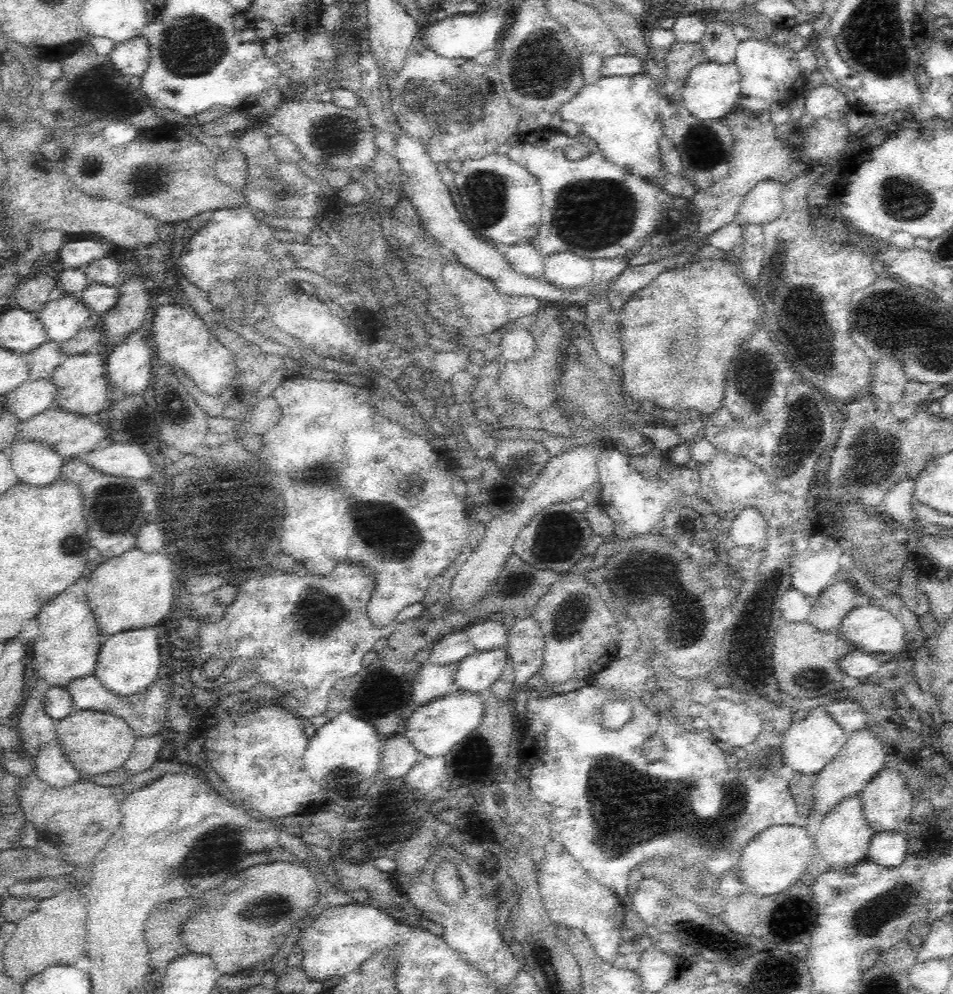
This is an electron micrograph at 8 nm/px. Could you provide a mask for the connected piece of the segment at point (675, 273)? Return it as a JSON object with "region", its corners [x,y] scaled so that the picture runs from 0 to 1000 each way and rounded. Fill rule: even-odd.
{"region":[[[738,261],[720,263],[697,271],[682,286],[666,294],[646,313],[651,325],[654,364],[653,391],[660,406],[668,412],[676,401],[697,411],[725,410],[740,420],[759,409],[762,368],[772,350],[800,324],[797,308],[787,294],[787,286],[774,278],[771,262]]]}

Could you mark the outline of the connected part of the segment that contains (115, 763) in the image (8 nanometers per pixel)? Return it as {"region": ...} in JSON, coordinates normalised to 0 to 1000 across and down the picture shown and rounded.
{"region":[[[76,714],[70,722],[58,727],[58,746],[65,754],[67,761],[78,770],[87,782],[126,775],[136,763],[143,740],[128,722],[115,717],[103,717],[98,714]]]}

